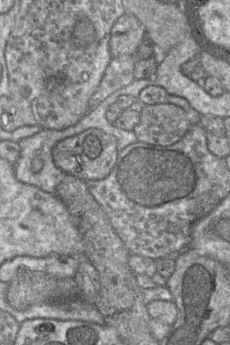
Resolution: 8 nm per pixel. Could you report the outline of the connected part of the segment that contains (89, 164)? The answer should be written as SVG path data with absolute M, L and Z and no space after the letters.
M89 128L59 141L53 147L53 161L67 175L85 181L103 179L117 161L117 144L115 136Z

